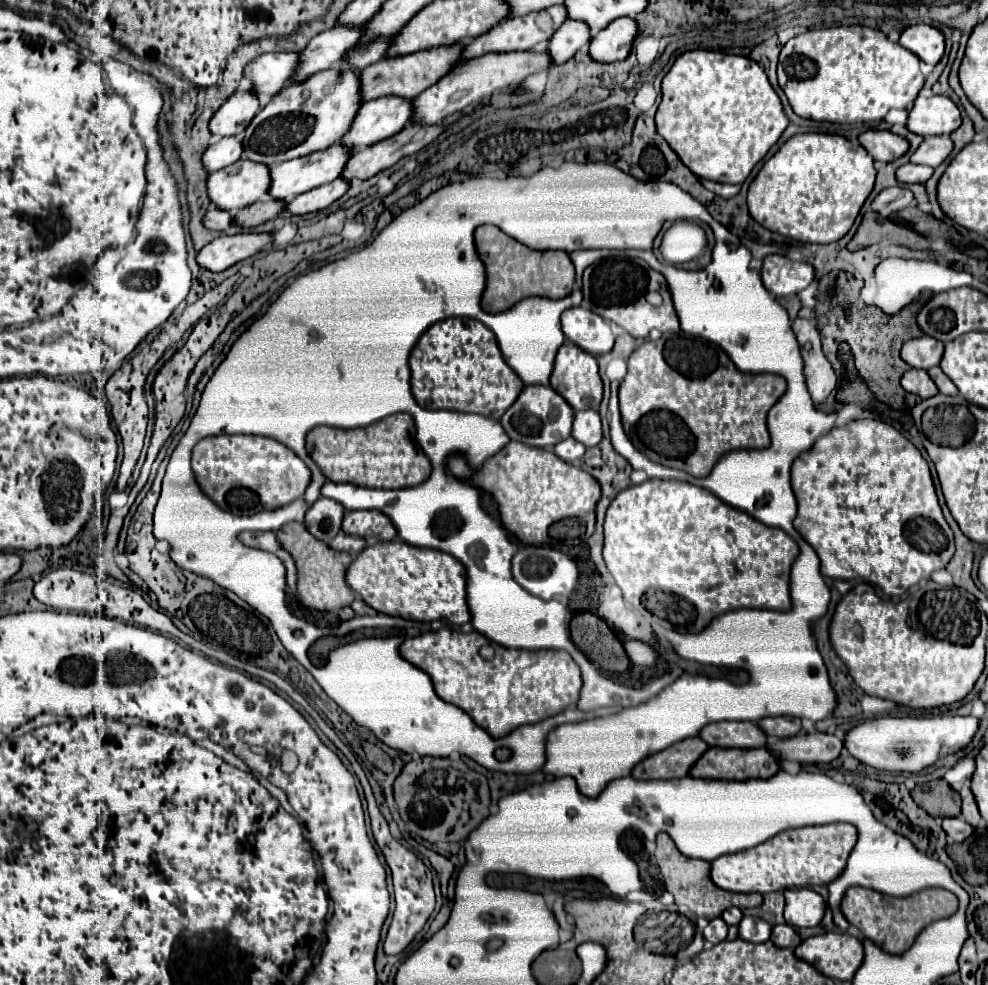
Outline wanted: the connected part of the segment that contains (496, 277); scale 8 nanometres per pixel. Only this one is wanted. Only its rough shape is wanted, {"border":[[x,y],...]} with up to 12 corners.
{"border":[[494,225],[474,231],[482,309],[570,295],[564,251],[536,251]]}

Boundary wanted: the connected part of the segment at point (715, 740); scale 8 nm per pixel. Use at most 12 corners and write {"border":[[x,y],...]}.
{"border":[[722,721],[700,737],[709,747],[752,749],[766,745],[758,723]]}

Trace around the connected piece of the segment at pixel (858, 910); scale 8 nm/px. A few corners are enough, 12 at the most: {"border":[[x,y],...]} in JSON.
{"border":[[850,887],[842,913],[890,955],[908,951],[958,899],[924,889],[896,899]]}

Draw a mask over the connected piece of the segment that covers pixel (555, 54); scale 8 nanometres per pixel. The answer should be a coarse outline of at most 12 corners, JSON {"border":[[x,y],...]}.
{"border":[[564,21],[546,51],[560,65],[588,43],[586,23]]}

